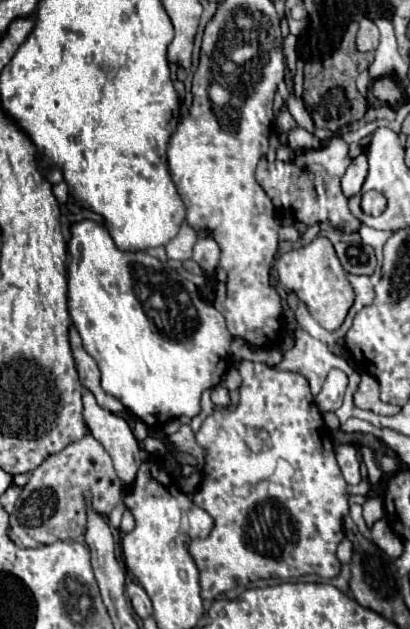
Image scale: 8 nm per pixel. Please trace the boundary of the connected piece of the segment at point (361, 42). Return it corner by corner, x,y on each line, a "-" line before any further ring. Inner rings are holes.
364,17
359,21
359,30
356,36
356,47
359,51
373,51
379,45
379,29
375,22

